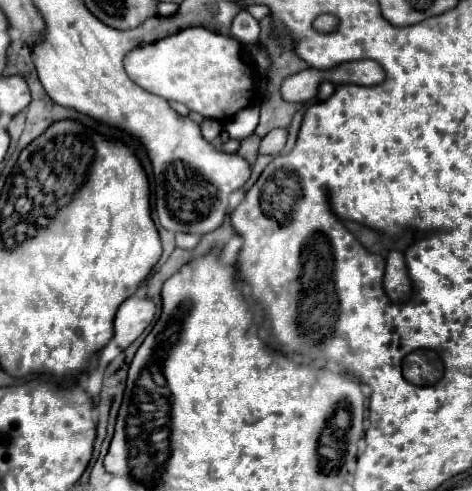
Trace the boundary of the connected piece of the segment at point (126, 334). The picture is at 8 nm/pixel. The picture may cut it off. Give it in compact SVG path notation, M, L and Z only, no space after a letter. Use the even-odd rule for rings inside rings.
M149 296L127 298L115 314L115 336L113 338L119 344L119 348L127 348L133 340L137 340L143 334L143 330L151 324L151 320L155 318L155 312L157 312L157 306Z

